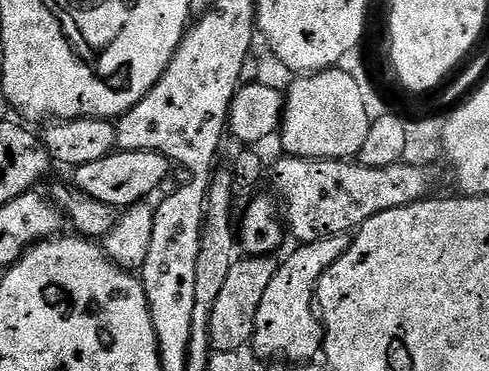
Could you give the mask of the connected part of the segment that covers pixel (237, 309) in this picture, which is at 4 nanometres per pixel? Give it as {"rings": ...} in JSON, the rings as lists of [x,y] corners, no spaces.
{"rings":[[[272,256],[241,257],[228,272],[228,279],[224,282],[224,289],[213,307],[212,322],[210,323],[210,344],[215,352],[237,352],[253,341],[255,330],[256,310],[260,301],[268,290],[268,285],[275,277],[279,263]]]}

